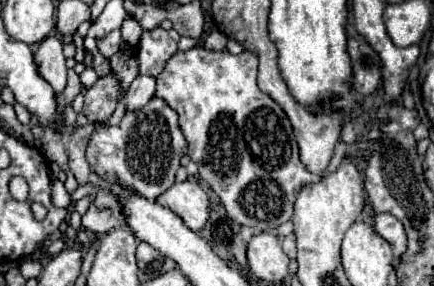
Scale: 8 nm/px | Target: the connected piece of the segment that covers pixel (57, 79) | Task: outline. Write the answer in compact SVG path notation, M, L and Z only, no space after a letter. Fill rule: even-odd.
M46 37L34 51L34 61L38 65L38 73L42 73L42 79L50 83L56 95L60 95L66 87L66 65L62 55L62 41L58 37Z

